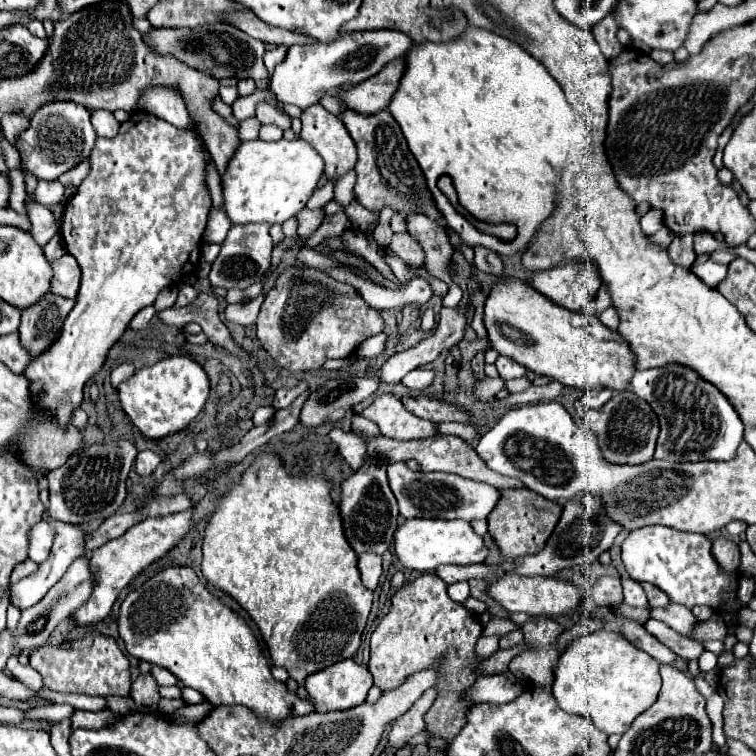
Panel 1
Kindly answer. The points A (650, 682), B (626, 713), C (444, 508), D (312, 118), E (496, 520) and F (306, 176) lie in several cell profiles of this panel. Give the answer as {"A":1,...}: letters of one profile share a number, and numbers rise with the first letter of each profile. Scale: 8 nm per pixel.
{"A":1,"B":1,"C":2,"D":3,"E":4,"F":5}

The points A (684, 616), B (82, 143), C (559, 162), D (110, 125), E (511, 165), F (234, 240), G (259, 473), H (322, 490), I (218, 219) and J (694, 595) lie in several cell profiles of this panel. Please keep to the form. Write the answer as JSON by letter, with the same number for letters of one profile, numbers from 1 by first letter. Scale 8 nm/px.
{"A":1,"B":2,"C":3,"D":4,"E":3,"F":5,"G":6,"H":6,"I":7,"J":8}

